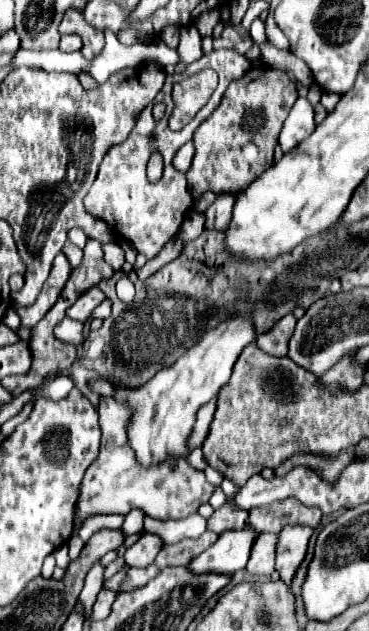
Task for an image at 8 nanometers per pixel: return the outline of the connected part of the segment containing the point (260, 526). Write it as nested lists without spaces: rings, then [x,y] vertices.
[[[287,498],[269,506],[253,508],[249,512],[249,524],[253,524],[253,528],[259,532],[271,534],[279,534],[287,524],[305,524],[317,528],[321,524],[321,512],[319,508],[303,506],[295,498]]]

